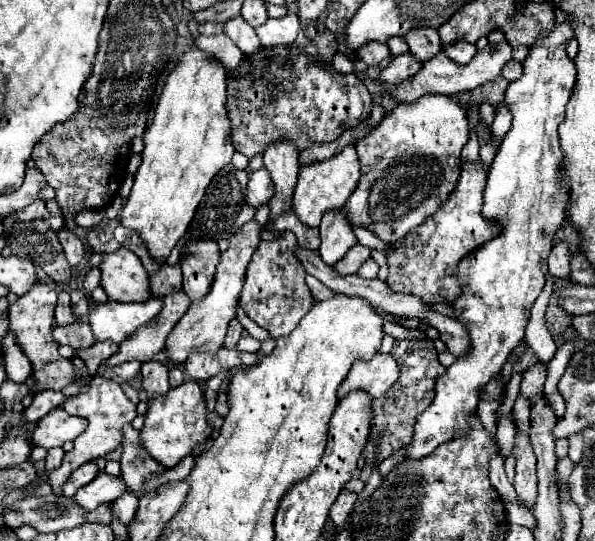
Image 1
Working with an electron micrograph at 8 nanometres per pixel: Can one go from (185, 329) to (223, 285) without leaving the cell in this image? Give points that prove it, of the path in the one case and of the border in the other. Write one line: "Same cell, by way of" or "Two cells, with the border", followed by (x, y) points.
Same cell, by way of (202, 311)

